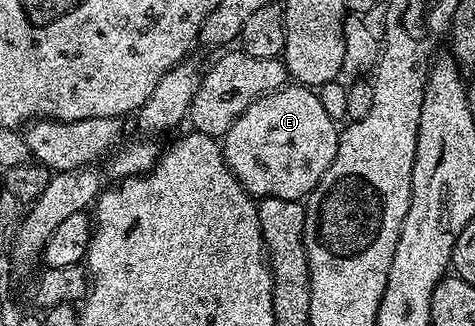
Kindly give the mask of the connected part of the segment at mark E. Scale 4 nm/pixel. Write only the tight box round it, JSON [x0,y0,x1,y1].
[220,86,338,202]

